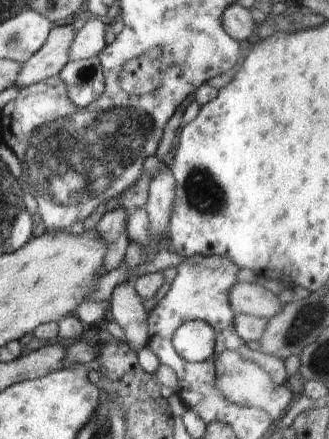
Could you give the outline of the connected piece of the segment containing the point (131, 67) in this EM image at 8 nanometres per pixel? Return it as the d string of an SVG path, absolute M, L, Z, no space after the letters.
M150 49L130 61L126 61L120 69L118 81L120 89L129 95L146 95L158 91L160 87L160 51Z

